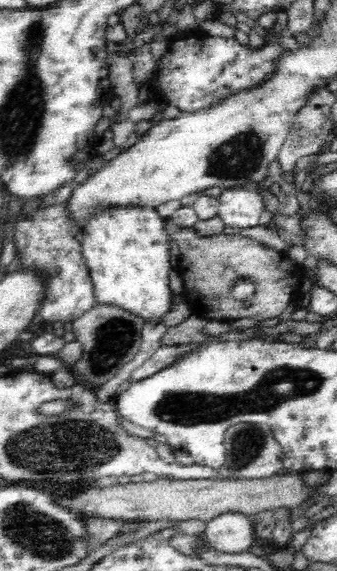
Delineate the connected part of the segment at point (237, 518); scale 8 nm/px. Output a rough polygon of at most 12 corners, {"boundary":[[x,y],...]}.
{"boundary":[[240,511],[206,522],[202,536],[219,552],[247,552],[254,523]]}

